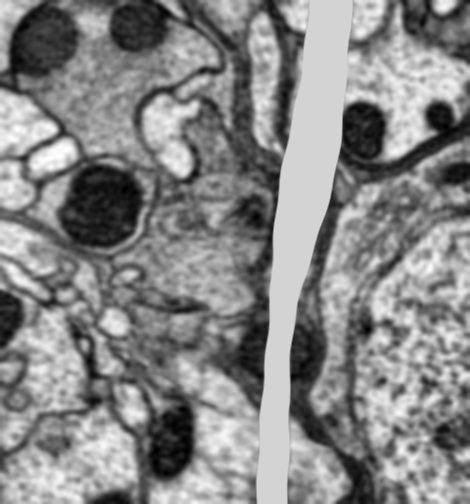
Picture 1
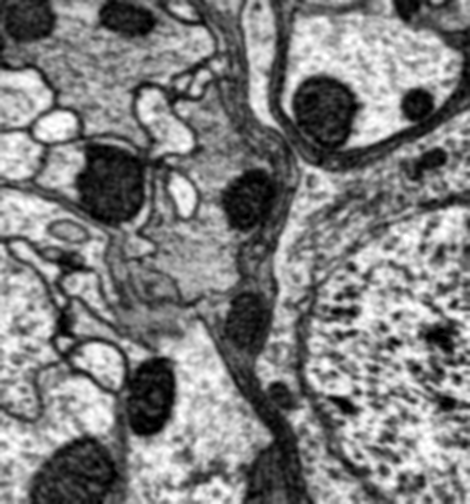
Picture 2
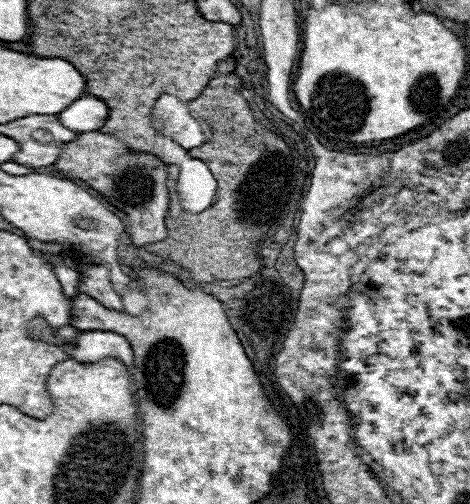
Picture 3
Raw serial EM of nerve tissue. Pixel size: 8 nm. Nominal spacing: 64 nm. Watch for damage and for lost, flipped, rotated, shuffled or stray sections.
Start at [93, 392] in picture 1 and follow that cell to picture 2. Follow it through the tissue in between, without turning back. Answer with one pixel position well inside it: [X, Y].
[65, 343]

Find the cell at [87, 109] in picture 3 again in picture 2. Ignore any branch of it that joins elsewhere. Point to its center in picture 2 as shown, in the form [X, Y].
[62, 126]

